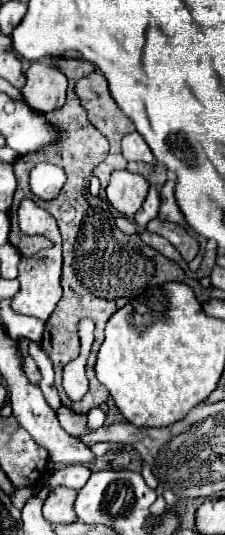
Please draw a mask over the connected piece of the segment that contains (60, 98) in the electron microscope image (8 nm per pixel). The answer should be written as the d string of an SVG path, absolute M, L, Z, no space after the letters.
M34 62L26 70L26 86L22 88L22 94L30 108L46 114L62 106L66 98L66 86L66 76L54 64Z

